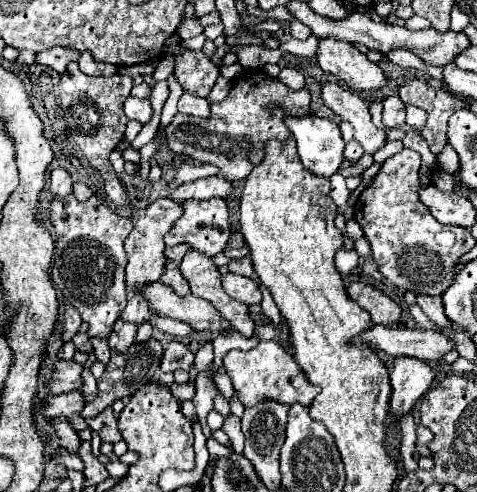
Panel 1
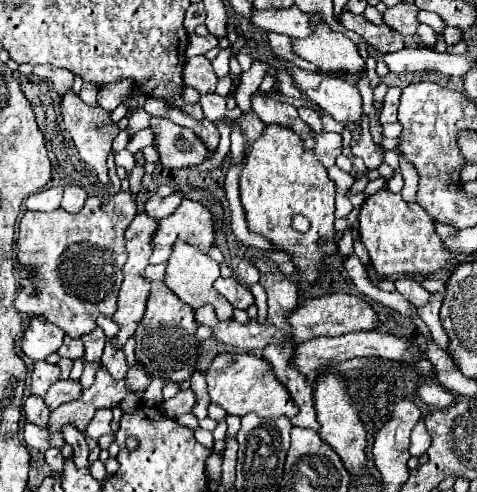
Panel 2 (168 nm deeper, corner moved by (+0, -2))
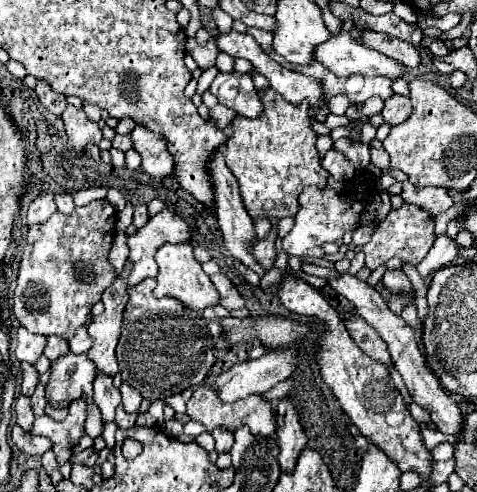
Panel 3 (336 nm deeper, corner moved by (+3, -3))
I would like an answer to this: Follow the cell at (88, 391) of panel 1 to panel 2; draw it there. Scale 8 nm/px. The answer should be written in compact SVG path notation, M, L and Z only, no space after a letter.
M71 379L57 381L53 387L49 387L49 393L45 395L45 405L49 409L55 409L55 407L63 405L65 401L79 397L81 391L83 391L83 387L81 387L79 381L71 381Z

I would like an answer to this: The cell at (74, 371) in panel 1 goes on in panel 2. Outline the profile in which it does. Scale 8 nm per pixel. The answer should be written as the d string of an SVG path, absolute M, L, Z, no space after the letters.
M37 361L31 375L31 393L43 397L49 385L53 385L59 379L59 367L49 365L47 361Z

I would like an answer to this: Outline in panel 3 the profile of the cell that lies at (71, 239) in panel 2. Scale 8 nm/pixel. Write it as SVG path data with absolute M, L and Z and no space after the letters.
M104 198L74 208L68 216L54 212L46 222L28 226L18 264L18 286L12 298L12 312L28 332L56 334L70 340L80 326L86 326L92 306L102 300L104 290L116 278L116 270L108 260L116 214L116 208Z

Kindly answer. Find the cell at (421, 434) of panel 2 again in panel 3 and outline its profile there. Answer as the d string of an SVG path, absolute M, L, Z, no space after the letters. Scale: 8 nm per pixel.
M443 442L439 444L435 449L431 451L433 460L446 461L453 458L454 447L449 442Z

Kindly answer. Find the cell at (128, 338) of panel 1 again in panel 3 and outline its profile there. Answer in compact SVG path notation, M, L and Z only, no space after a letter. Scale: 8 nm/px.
M98 372L94 380L94 404L100 408L104 422L114 420L114 410L120 404L120 390L104 372Z

